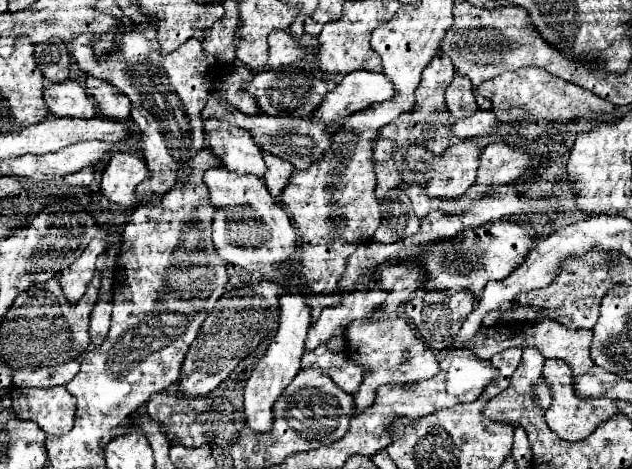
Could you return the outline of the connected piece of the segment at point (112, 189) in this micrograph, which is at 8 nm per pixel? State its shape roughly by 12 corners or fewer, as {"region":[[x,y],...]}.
{"region":[[113,153],[101,191],[123,211],[139,205],[137,185],[151,173],[139,157]]}

